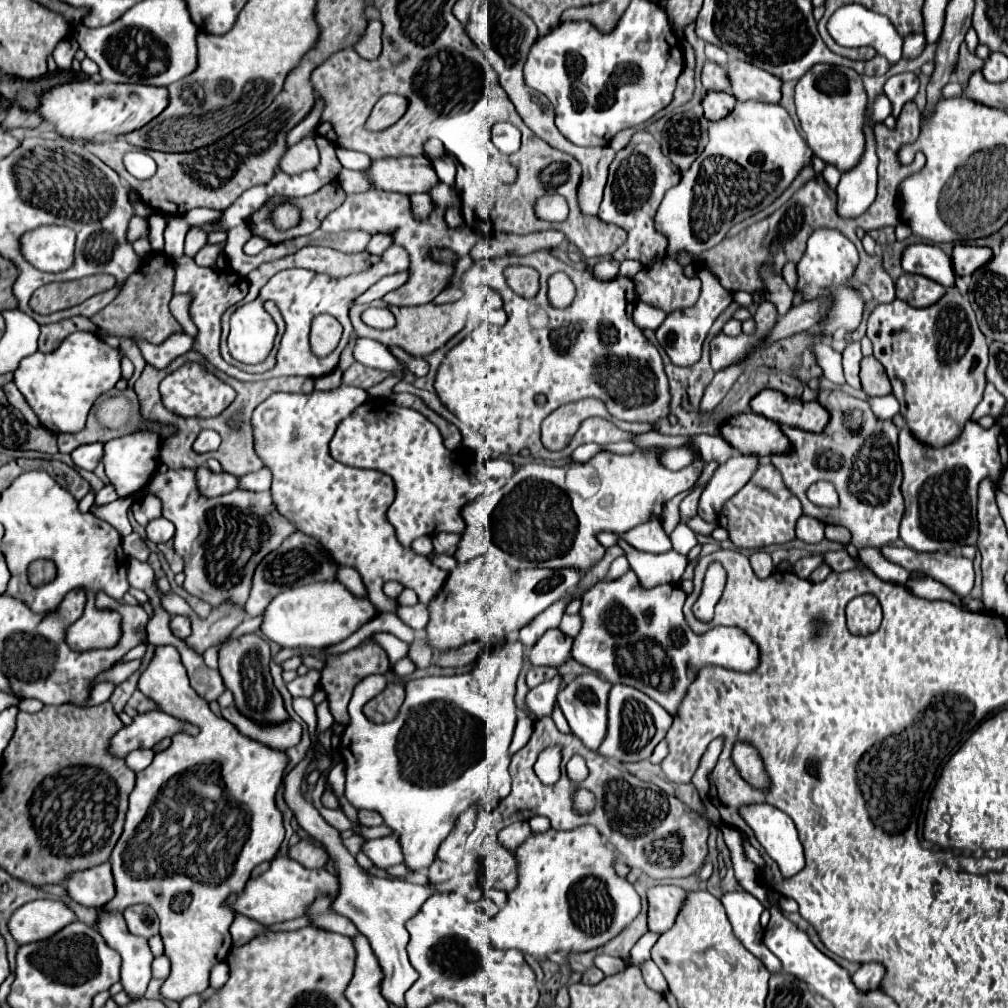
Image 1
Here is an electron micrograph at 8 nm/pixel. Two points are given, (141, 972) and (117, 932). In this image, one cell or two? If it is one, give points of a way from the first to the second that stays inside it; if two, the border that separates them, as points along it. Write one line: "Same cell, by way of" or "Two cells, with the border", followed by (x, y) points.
Same cell, by way of (128, 955)

